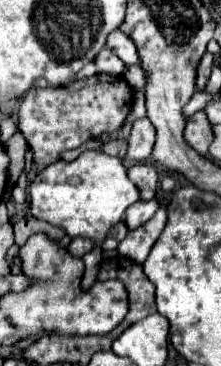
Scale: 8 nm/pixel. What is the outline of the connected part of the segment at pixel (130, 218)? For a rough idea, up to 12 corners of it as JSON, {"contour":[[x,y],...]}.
{"contour":[[156,200],[136,202],[126,210],[128,230],[140,228],[156,214]]}

